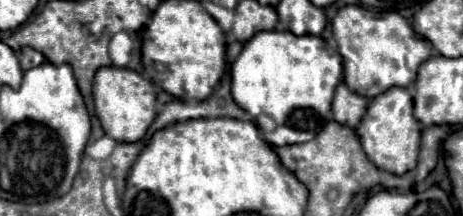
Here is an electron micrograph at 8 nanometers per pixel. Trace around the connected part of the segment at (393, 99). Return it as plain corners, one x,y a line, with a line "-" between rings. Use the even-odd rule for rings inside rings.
391,87
379,97
371,99
367,113
355,133
361,139
363,151
367,153
369,161
377,165
383,171
389,171
393,175
403,175
417,165
419,157
419,143
421,143
421,125
413,117
413,99
407,89
403,87

